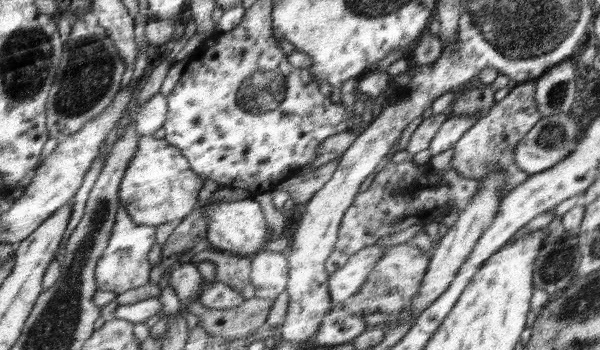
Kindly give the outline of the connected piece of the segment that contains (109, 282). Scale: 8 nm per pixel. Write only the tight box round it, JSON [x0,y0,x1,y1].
[96,203,154,295]

